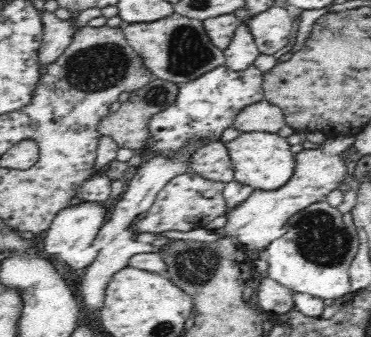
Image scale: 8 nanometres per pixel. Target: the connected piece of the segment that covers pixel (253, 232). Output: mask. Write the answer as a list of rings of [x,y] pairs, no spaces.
[[[354,135],[328,136],[322,143],[324,149],[307,149],[295,153],[296,165],[292,177],[282,187],[273,190],[256,188],[242,204],[227,211],[227,223],[221,232],[238,237],[249,252],[264,252],[282,237],[289,221],[298,211],[306,209],[316,202],[325,201],[325,197],[336,189],[341,179],[348,179],[342,150],[355,143]]]

